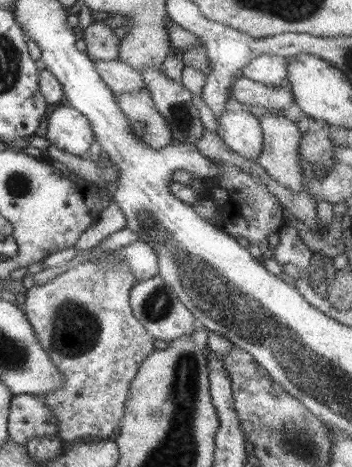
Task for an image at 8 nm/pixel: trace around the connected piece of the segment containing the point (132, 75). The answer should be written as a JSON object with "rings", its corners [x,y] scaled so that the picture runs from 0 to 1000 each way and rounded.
{"rings":[[[324,126],[315,131],[261,128],[261,135],[281,158],[278,165],[321,201],[358,201],[358,197],[386,197],[398,188],[412,188],[403,161],[352,133]]]}

